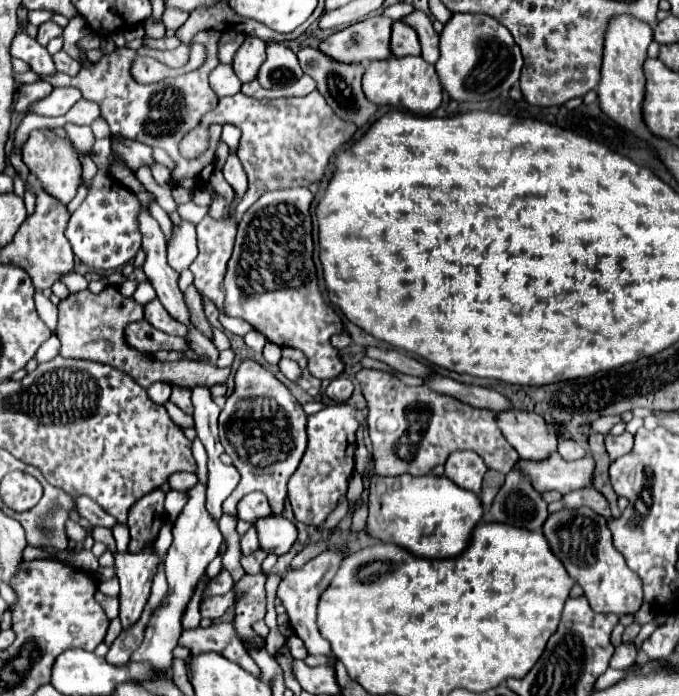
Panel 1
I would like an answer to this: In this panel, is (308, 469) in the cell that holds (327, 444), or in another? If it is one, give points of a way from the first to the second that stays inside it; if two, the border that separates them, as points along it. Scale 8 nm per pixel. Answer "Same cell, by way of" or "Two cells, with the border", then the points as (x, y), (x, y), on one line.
Same cell, by way of (316, 456)

